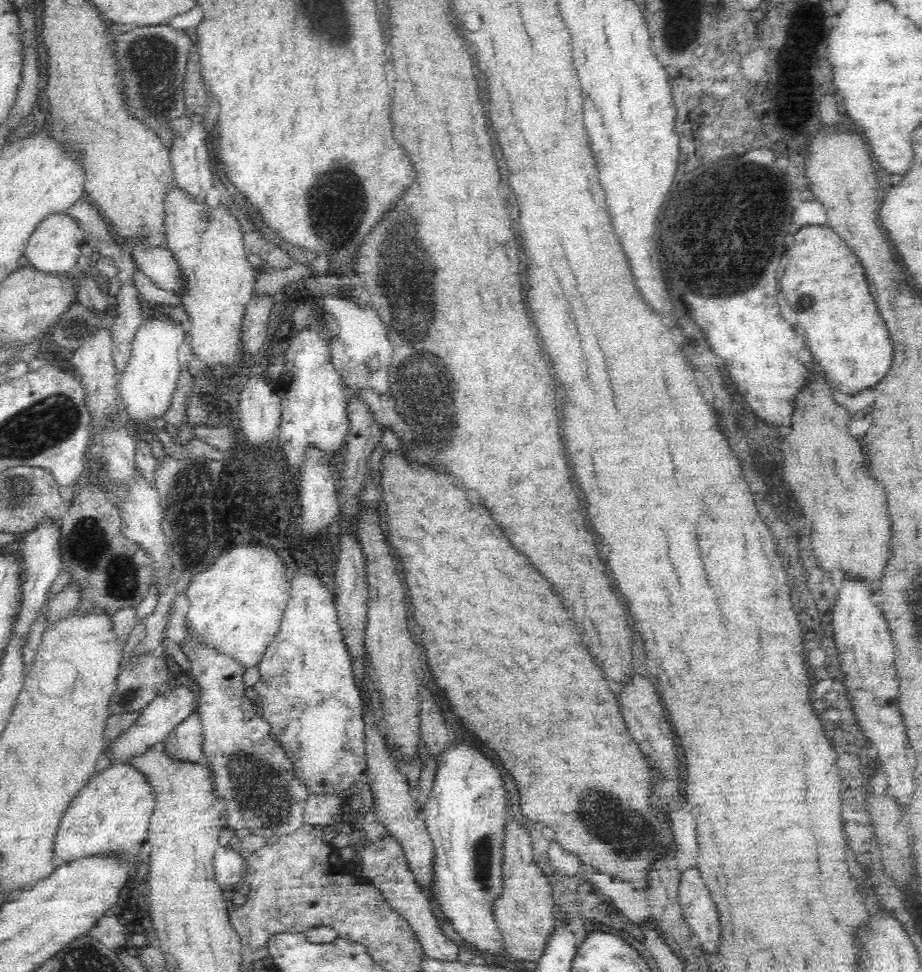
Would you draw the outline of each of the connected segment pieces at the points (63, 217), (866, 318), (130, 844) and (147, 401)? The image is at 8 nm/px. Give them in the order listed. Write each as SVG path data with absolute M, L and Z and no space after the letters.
M51 213L50 216L42 219L42 222L32 232L24 255L28 259L29 264L41 272L50 274L75 274L76 263L78 257L81 255L80 247L83 244L85 244L84 230L72 216L69 216L68 213Z
M804 226L794 236L794 244L788 250L788 264L784 276L780 278L780 288L784 298L796 312L796 318L806 332L805 343L814 360L821 365L828 382L844 394L856 396L862 390L876 386L886 376L892 362L892 346L886 326L876 314L876 306L868 292L862 266L848 248L842 237L832 231L830 226Z
M124 762L113 764L94 773L70 801L60 821L53 854L64 861L98 853L136 856L144 850L154 807L154 793L146 777Z
M149 303L148 312L145 314L142 322L137 326L134 333L132 344L130 344L130 358L128 358L125 367L121 370L118 377L118 389L120 400L123 401L128 416L130 416L130 427L137 427L140 424L147 424L157 418L162 418L165 410L169 407L171 396L174 392L176 383L180 378L181 363L178 360L180 356L180 346L188 339L187 333L182 329L182 325L174 320L170 314L164 312L164 308Z

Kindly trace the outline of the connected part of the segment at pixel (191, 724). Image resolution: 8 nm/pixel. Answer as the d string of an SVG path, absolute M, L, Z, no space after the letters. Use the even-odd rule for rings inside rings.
M193 713L178 724L164 740L166 751L175 760L201 762L203 754L203 727L198 714Z

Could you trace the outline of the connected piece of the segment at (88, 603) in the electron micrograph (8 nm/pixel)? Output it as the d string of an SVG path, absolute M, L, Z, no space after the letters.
M96 482L75 483L74 498L60 520L60 530L61 560L82 589L80 611L96 605L112 614L125 606L137 607L146 599L151 586L152 555L121 531L112 496L100 490Z

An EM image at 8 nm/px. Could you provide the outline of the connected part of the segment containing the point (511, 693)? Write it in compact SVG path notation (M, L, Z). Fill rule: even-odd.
M385 452L382 456L383 469L380 472L382 482L382 497L386 504L386 524L389 535L390 548L402 561L402 572L405 576L405 588L408 592L408 601L414 608L413 627L418 631L418 624L422 624L422 640L424 648L428 654L428 666L434 674L434 680L438 682L441 692L446 692L450 700L450 710L457 715L462 726L474 734L474 736L488 748L492 748L507 772L517 782L520 794L520 809L522 816L527 818L527 824L535 828L534 824L540 827L549 827L554 831L555 840L568 854L576 856L584 866L594 866L600 873L610 874L612 878L618 878L622 882L632 882L636 890L646 891L649 884L650 868L660 862L664 856L670 854L670 848L674 848L675 839L672 831L672 819L670 814L665 816L661 808L653 806L654 788L658 785L658 778L662 771L657 772L657 768L650 766L648 758L638 752L638 744L630 736L622 716L620 708L616 706L614 694L608 688L608 682L602 686L602 672L592 664L592 654L588 654L588 648L584 646L582 636L572 628L572 622L568 618L568 612L562 604L562 600L554 594L552 586L538 576L540 572L528 562L528 558L514 548L514 544L504 536L500 526L494 522L494 518L478 508L478 504L470 504L464 492L460 492L454 484L452 478L446 478L444 474L436 472L420 472L418 468L412 468L401 454L397 452Z

